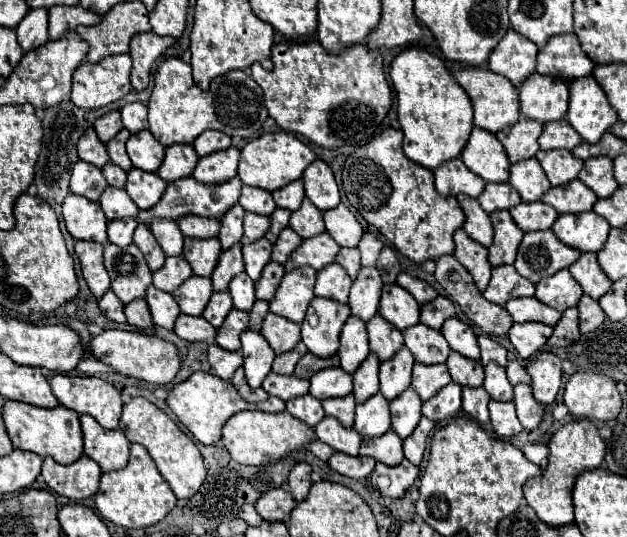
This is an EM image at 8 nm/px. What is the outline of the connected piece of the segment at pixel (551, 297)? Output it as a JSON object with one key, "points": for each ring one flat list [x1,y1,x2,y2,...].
{"points":[[562,269,560,273,540,281,536,285,534,297,538,301,542,301,544,305,558,309,562,313,562,311,578,305,578,301,582,297,582,287,572,279,568,269]]}

